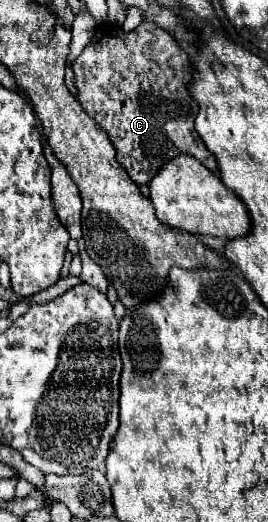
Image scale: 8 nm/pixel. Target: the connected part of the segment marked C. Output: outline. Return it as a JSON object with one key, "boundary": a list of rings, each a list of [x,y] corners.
{"boundary":[[[142,21],[140,27],[130,33],[124,33],[120,25],[112,23],[96,27],[92,41],[84,47],[82,55],[76,57],[74,63],[74,85],[78,91],[78,103],[110,135],[110,141],[116,147],[118,163],[138,185],[146,185],[164,163],[178,155],[192,155],[208,169],[218,169],[214,155],[206,149],[206,145],[194,131],[194,113],[198,113],[198,107],[186,91],[186,83],[190,81],[192,75],[186,51],[174,41],[174,37],[170,37],[170,33],[146,21]]]}

